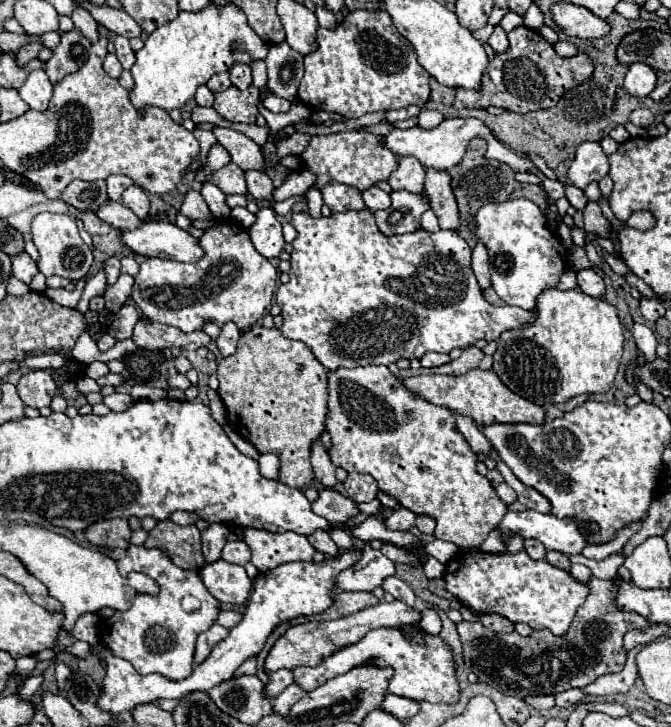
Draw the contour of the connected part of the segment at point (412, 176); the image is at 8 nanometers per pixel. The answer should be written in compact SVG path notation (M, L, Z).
M413 156L399 158L399 168L387 180L393 190L407 190L413 194L423 194L425 168Z

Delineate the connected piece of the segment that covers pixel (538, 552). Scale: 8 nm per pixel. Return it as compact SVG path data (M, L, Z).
M531 538L531 540L525 542L525 552L527 552L533 560L543 560L547 550L545 550L545 546L543 546L539 540L533 540L533 538Z

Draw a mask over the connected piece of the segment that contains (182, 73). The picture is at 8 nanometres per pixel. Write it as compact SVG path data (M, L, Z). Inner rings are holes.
M235 4L207 6L201 12L181 12L175 20L159 26L145 38L145 46L137 52L131 68L133 88L129 90L131 104L145 112L147 106L157 106L167 112L183 108L195 96L197 86L207 84L213 74L227 72L233 64L265 60L267 44L249 28L243 10Z

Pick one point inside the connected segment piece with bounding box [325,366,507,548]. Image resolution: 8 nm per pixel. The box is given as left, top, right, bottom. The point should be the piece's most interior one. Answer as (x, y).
(413, 449)

